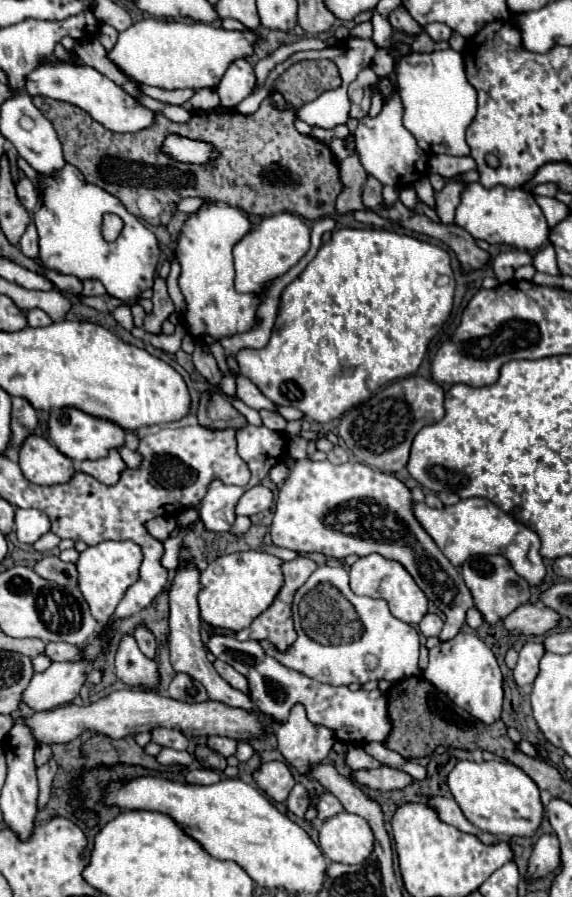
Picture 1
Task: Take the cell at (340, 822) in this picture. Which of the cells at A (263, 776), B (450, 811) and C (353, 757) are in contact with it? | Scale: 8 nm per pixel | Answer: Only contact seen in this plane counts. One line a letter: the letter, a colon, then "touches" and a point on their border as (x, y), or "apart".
A: apart
B: apart
C: apart

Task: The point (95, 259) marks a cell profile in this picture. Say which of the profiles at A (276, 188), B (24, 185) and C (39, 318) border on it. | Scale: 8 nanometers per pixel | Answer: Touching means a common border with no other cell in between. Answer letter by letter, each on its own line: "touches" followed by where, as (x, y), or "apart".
A: touches (104, 189)
B: touches (38, 199)
C: apart

